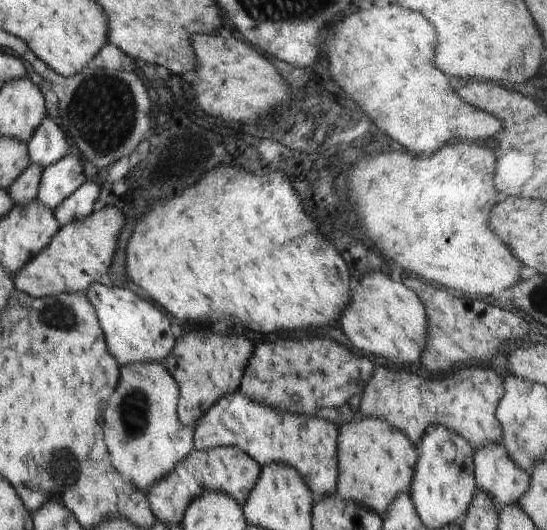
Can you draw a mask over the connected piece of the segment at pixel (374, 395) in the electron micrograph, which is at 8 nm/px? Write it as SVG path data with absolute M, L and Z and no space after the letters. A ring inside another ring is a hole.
M471 365L468 369L457 370L457 373L452 373L452 375L448 374L448 377L444 377L444 379L426 379L405 370L402 366L393 370L376 366L366 389L364 389L359 415L386 421L391 427L398 429L414 447L418 447L424 433L431 426L441 426L453 433L460 434L475 451L502 442L503 430L495 417L498 403L504 396L502 376L497 375L490 368L487 369L485 365L480 367Z

